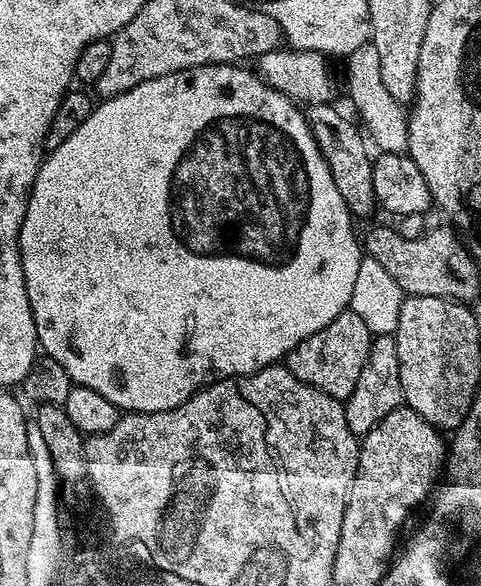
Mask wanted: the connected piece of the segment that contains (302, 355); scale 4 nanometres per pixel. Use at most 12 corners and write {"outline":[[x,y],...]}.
{"outline":[[345,310],[288,352],[294,378],[343,402],[373,339]]}

